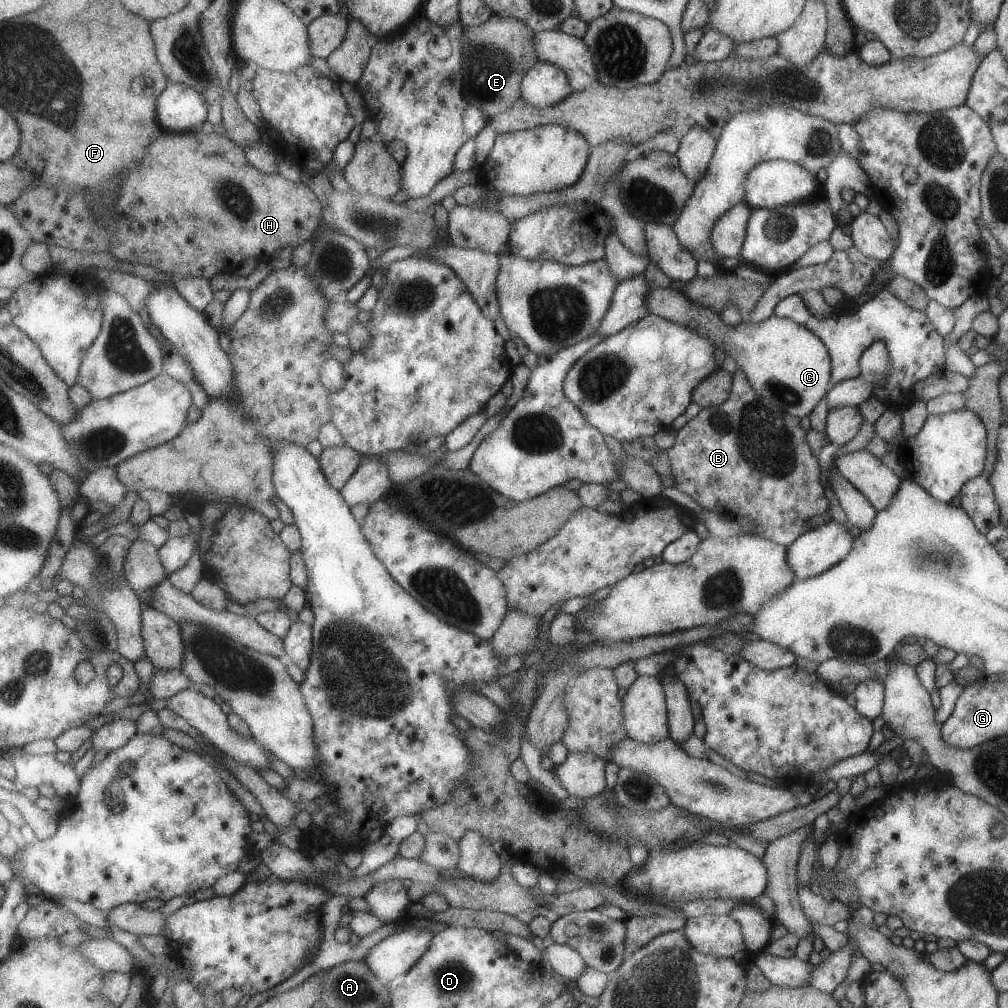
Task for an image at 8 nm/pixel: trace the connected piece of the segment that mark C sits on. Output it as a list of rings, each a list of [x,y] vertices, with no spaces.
[[[672,286],[651,289],[644,302],[651,314],[674,324],[686,324],[706,336],[715,349],[722,348],[742,368],[754,391],[782,414],[801,420],[809,416],[816,404],[832,389],[832,362],[826,346],[814,332],[791,319],[773,315],[758,324],[742,321],[738,326],[728,326],[720,320],[720,313],[696,304]]]

